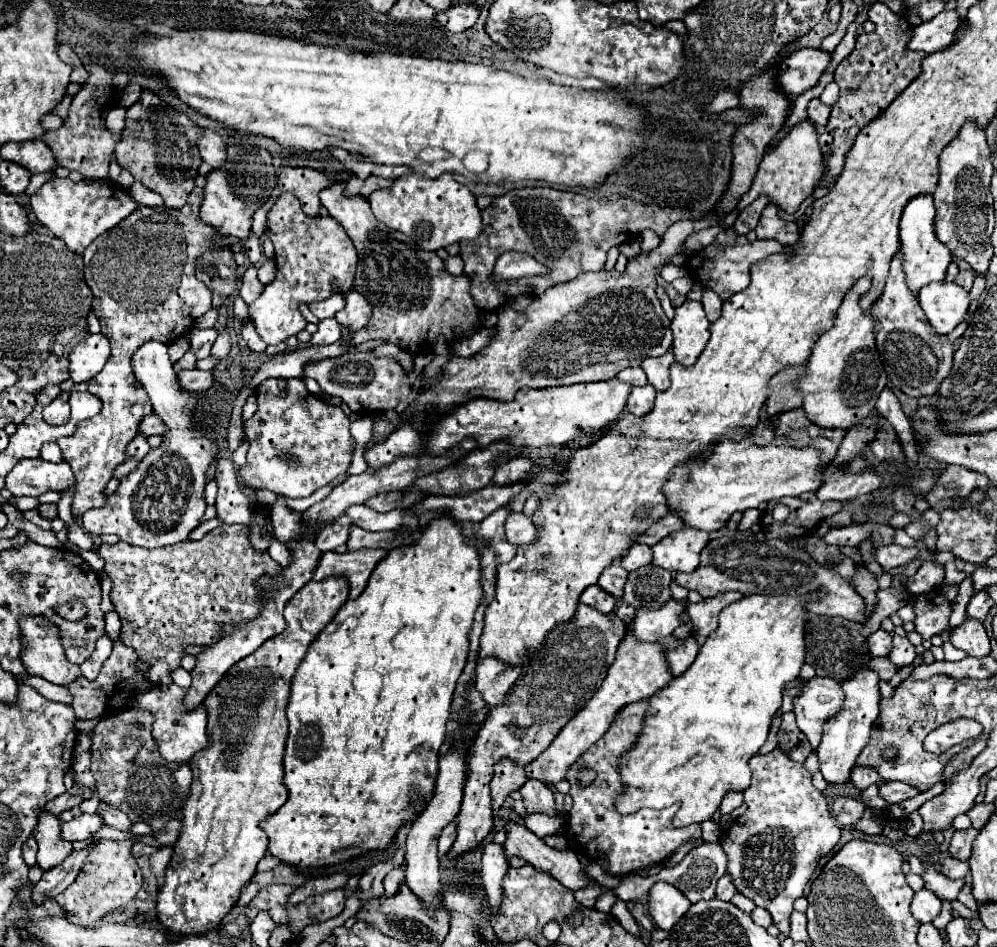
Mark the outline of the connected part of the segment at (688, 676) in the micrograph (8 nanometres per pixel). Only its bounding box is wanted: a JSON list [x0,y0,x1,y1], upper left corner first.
[616,590,826,826]

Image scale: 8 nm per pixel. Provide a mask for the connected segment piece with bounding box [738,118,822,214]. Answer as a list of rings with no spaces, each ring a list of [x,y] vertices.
[[[806,118],[796,126],[792,126],[786,132],[786,136],[778,140],[776,146],[768,148],[766,156],[760,162],[752,188],[738,202],[738,210],[746,208],[760,194],[766,194],[770,202],[778,204],[788,214],[794,214],[800,208],[800,204],[814,192],[820,178],[822,178],[822,160],[820,160],[820,146],[818,146],[818,130],[814,122]]]

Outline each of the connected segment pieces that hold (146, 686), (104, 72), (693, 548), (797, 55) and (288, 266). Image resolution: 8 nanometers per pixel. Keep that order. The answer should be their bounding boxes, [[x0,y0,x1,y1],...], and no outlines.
[[68,640,152,720],[44,62,120,180],[652,528,708,572],[780,48,832,96],[248,194,358,344]]

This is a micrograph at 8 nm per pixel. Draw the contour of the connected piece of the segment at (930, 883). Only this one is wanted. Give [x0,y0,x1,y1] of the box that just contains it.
[922,856,964,900]

